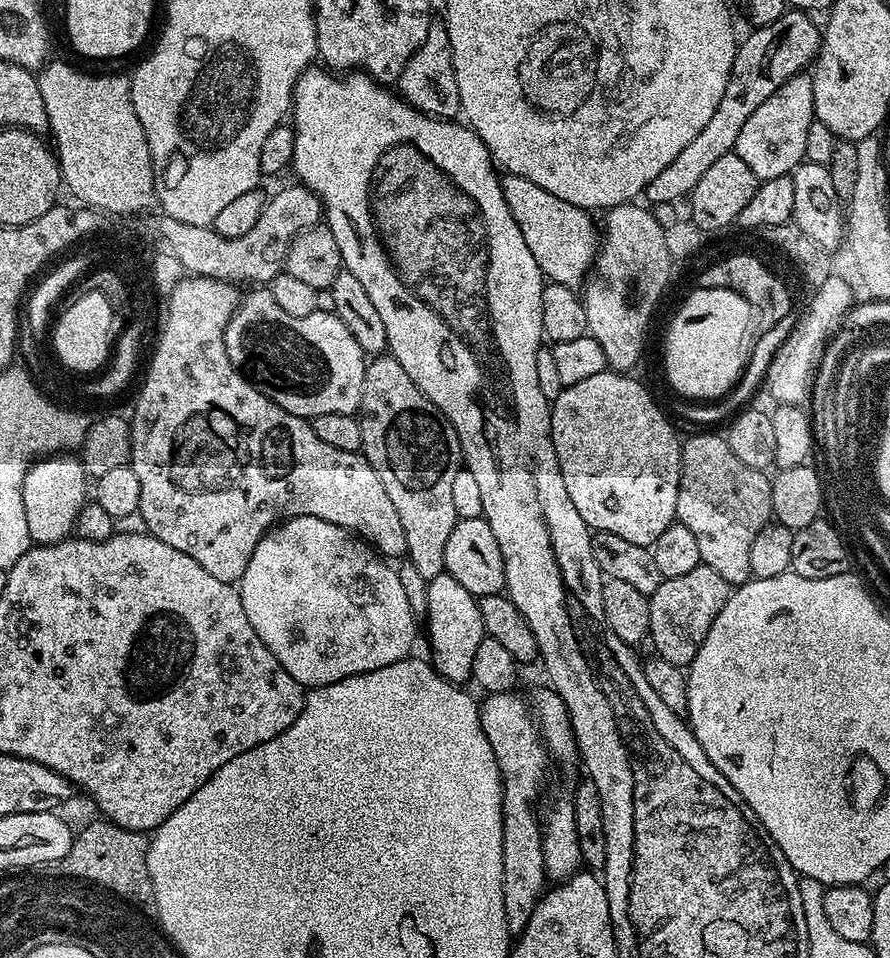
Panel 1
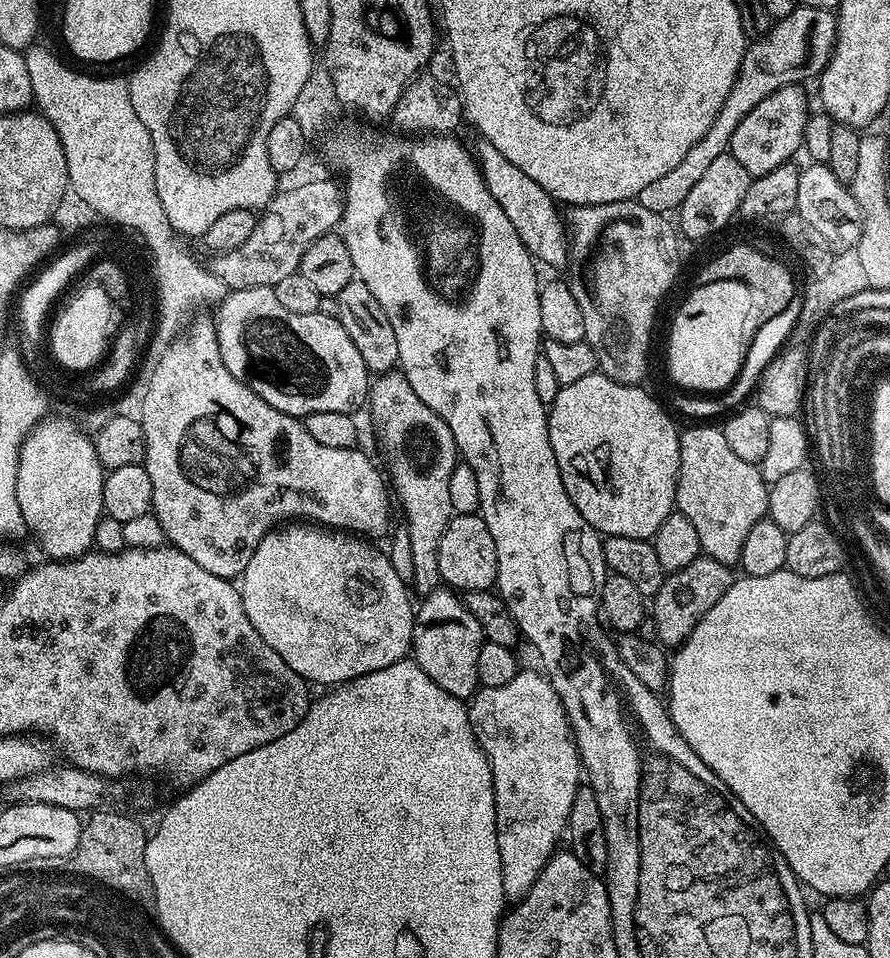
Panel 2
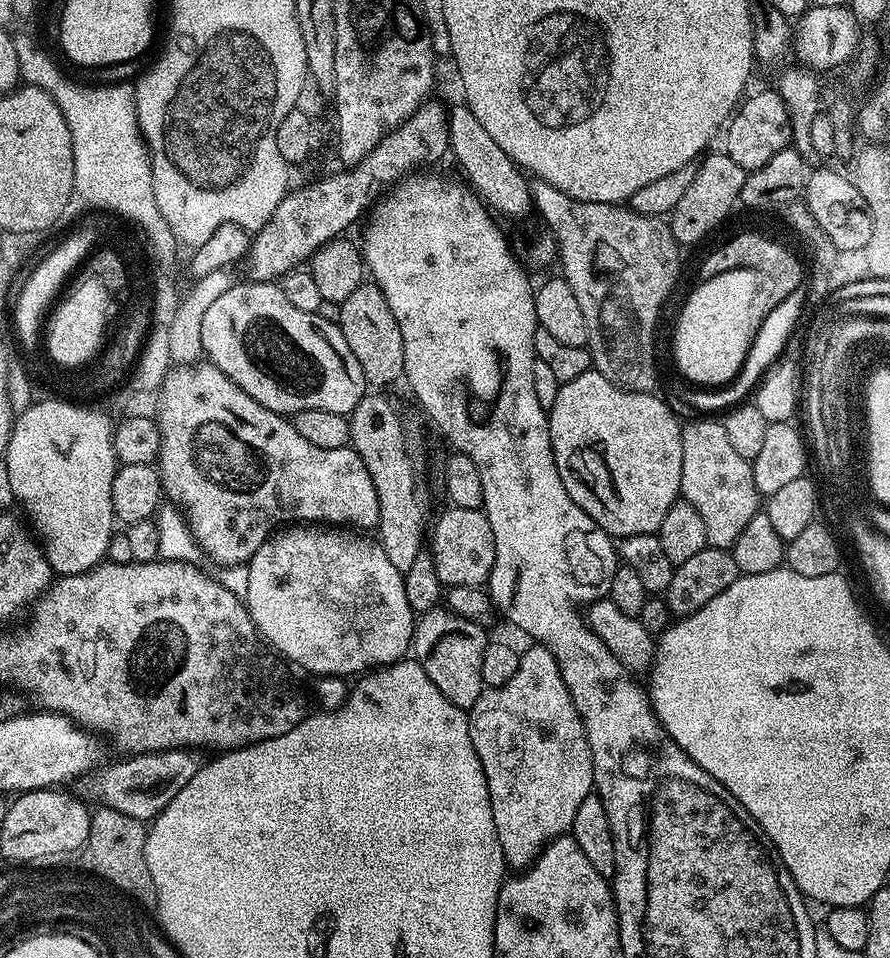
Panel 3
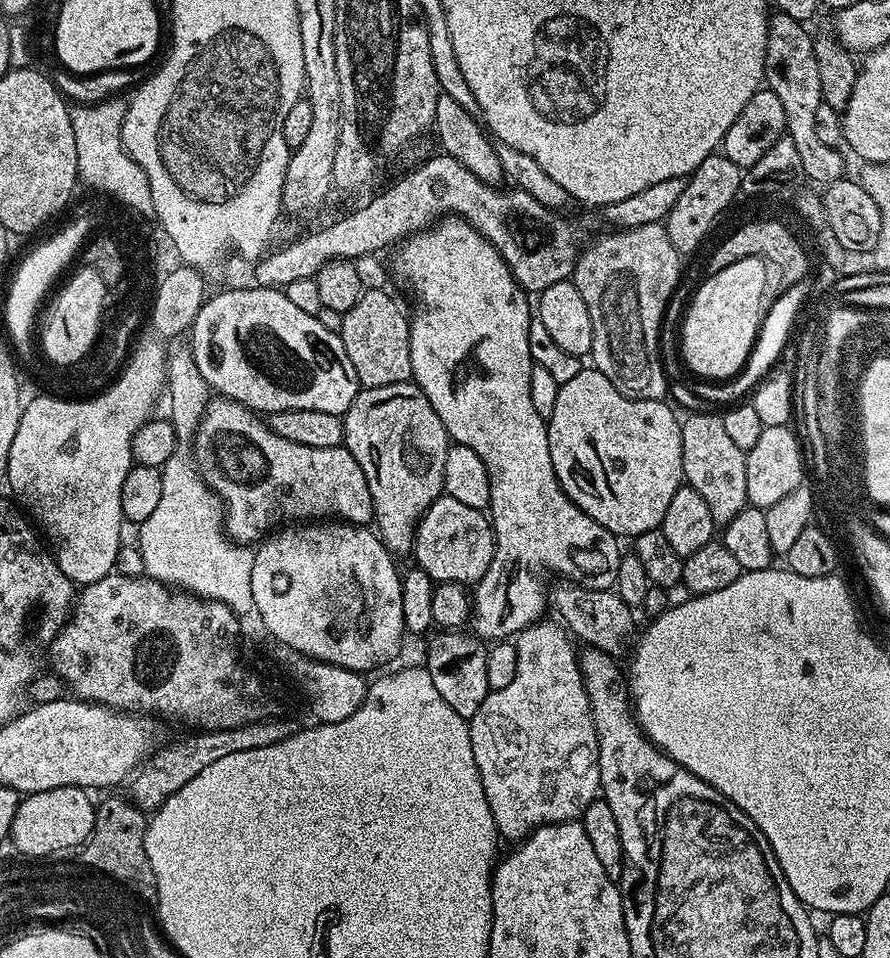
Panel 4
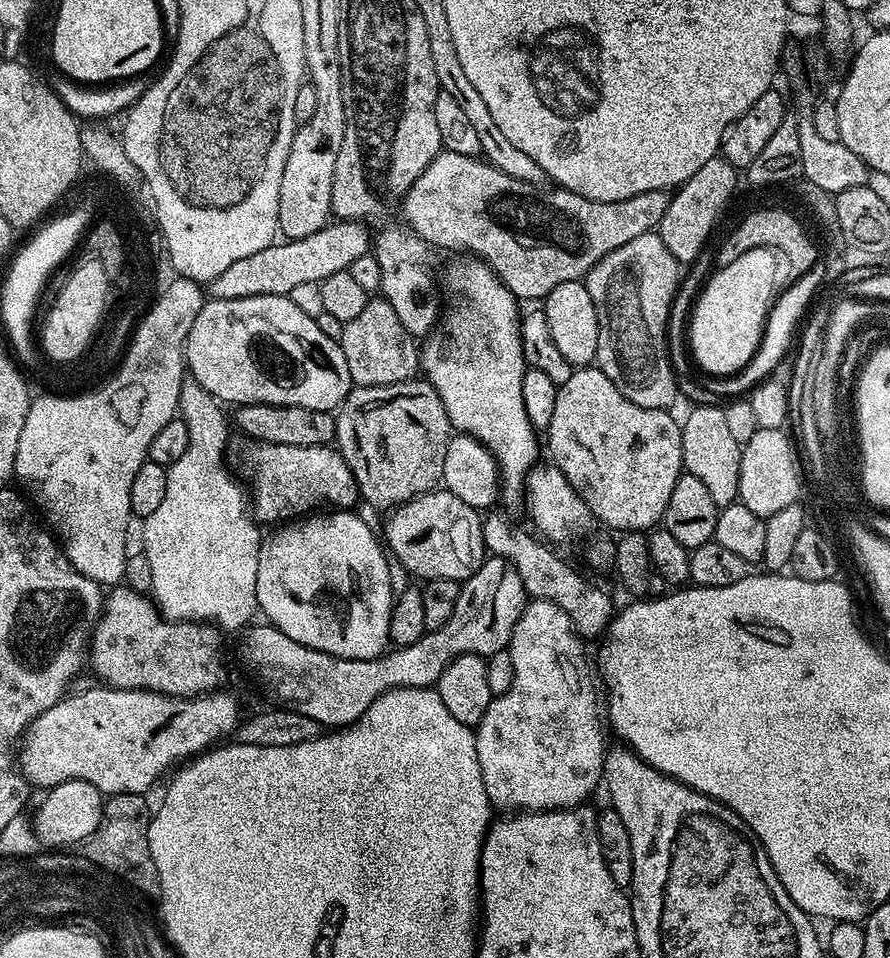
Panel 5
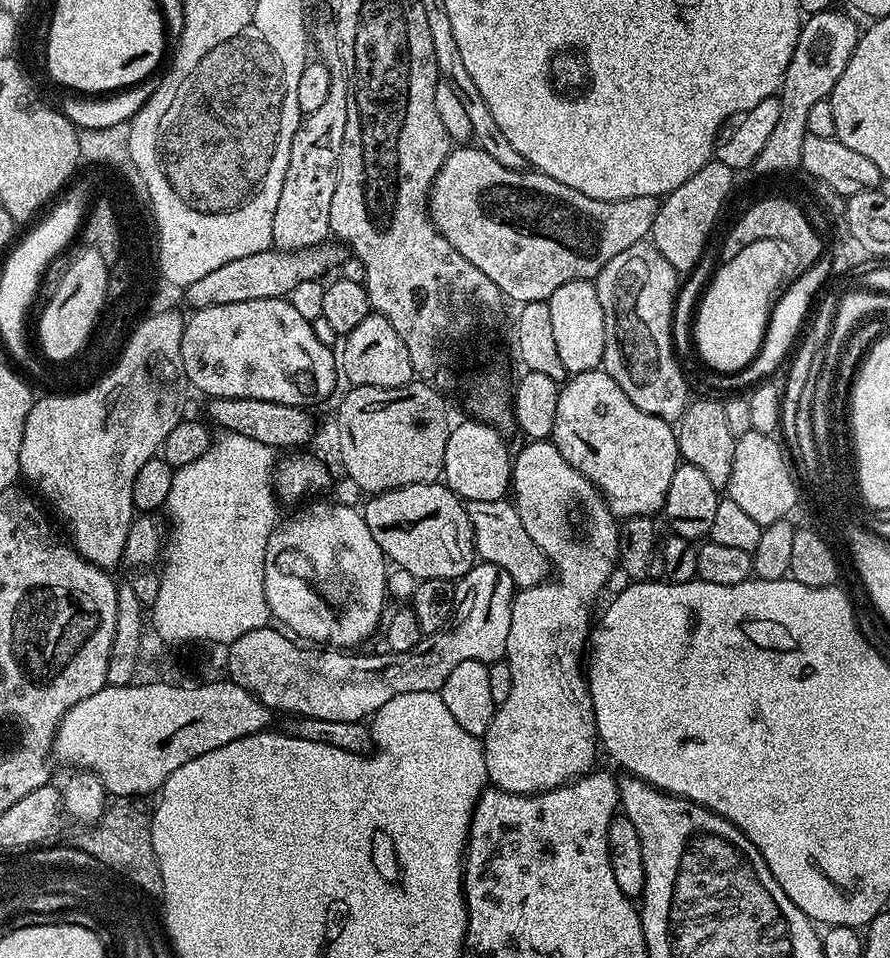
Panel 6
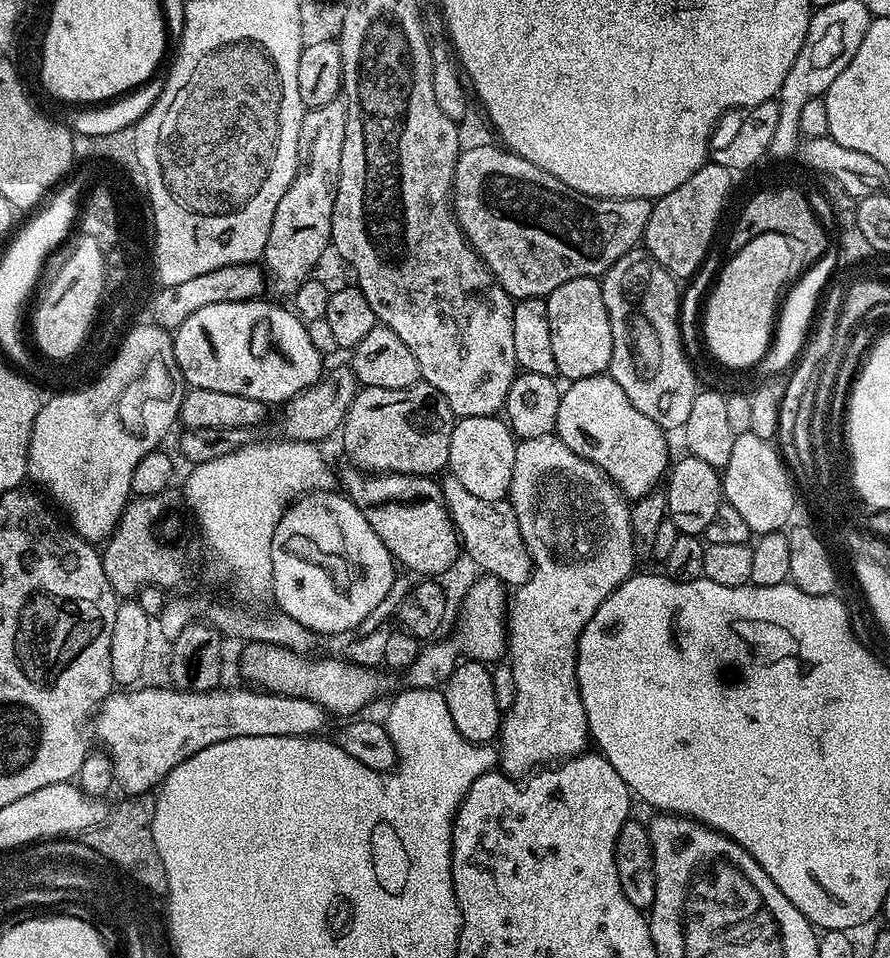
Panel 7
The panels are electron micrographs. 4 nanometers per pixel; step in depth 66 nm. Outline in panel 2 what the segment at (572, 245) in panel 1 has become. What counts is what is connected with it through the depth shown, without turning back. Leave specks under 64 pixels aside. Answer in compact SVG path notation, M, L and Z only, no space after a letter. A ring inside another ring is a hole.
M480 138L477 141L477 144L474 144L474 155L477 164L480 165L482 178L486 182L486 190L490 190L490 194L494 194L494 202L498 202L498 206L502 206L506 218L510 218L511 224L514 225L514 230L518 230L518 238L522 238L522 242L528 247L528 253L541 265L567 265L566 225L557 201L552 199L549 192L542 190L542 186L538 186L538 182L534 182L534 178L522 174L522 170L518 170L518 166L514 166L514 162L510 162L502 154L498 154L498 150L494 150L494 146L490 146L488 140Z

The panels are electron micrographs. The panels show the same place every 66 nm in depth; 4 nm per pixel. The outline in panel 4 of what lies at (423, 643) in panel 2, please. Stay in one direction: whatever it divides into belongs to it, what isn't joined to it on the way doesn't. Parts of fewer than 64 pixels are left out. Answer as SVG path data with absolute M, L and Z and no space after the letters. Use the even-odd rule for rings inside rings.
M440 630L435 634L437 636L428 644L426 661L430 678L434 678L438 694L442 694L442 698L454 710L454 714L470 718L474 710L482 706L490 691L486 682L488 648L479 636L464 630Z

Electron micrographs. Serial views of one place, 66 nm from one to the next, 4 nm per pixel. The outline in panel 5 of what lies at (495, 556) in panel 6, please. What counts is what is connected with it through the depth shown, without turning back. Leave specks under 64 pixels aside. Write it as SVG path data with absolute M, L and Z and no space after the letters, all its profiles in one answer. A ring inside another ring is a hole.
M495 512L488 514L493 516L483 517L485 549L493 556L501 556L511 565L522 578L524 591L529 597L549 600L566 610L581 637L603 637L614 615L611 598L602 589L595 588L590 581L583 580L566 561L559 560L543 539L537 538L531 531L528 533L522 528L516 528L514 521L507 520L500 512Z

